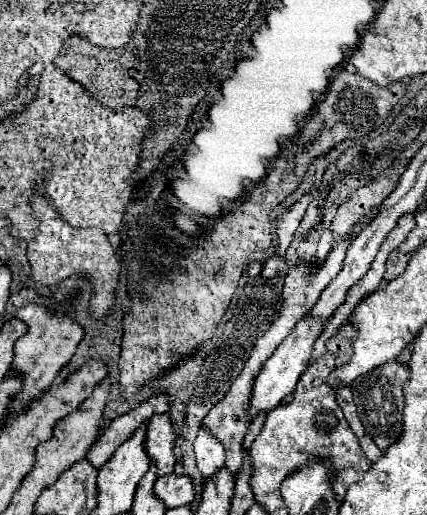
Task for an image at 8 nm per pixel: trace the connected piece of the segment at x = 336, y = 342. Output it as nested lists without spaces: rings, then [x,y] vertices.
[[[344,322],[336,334],[326,342],[326,348],[338,356],[338,366],[348,362],[352,358],[352,344],[358,336],[358,328],[352,326],[352,322]]]

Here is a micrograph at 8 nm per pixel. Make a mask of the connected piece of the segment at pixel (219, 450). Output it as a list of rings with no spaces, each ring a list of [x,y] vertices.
[[[204,426],[194,440],[194,454],[204,480],[208,480],[218,468],[224,466],[224,446],[220,440],[216,440],[216,436],[208,436],[208,432],[204,432]]]

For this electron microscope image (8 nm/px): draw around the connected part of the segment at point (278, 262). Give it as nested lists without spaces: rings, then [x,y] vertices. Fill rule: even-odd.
[[[274,254],[272,258],[268,258],[268,260],[264,262],[264,270],[262,270],[262,276],[264,276],[264,278],[272,278],[272,276],[280,274],[282,270],[286,270],[286,262],[284,262],[284,258],[282,258],[282,256]]]

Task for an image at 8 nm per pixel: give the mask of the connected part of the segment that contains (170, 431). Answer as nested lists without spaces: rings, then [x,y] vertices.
[[[170,412],[150,418],[148,432],[146,432],[146,452],[156,462],[158,476],[174,472],[174,464],[176,464],[174,444],[176,444],[176,440],[178,440],[178,434],[174,430]]]

